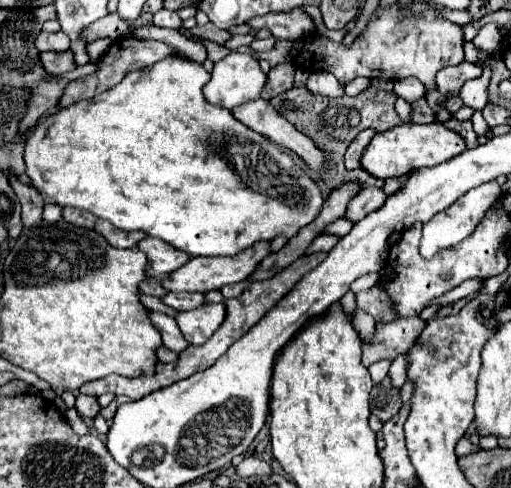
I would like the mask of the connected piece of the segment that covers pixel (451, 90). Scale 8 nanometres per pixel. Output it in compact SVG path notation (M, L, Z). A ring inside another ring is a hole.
M463 61L461 65L457 67L445 67L437 73L437 89L445 95L445 97L453 97L457 95L457 83L463 83L467 79L475 79L479 69L467 61Z

